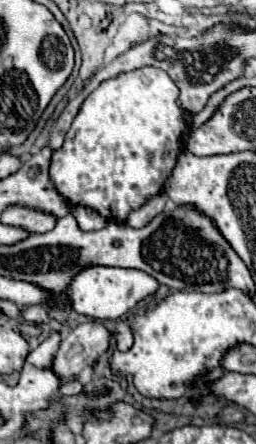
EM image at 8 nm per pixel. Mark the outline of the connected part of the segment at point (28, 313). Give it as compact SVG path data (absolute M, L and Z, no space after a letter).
M27 305L27 307L23 307L21 315L23 315L23 319L27 319L27 321L31 321L31 323L49 323L49 321L51 321L51 319L47 317L47 309L41 307L41 305L37 305L37 307Z

